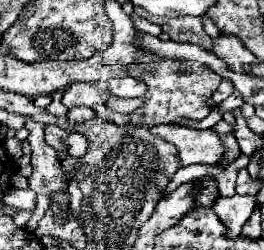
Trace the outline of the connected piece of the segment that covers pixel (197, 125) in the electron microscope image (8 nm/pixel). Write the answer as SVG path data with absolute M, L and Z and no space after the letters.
M211 110L210 114L201 121L188 120L181 118L179 124L194 129L209 129L215 126L220 120L222 120L223 114L218 110Z

